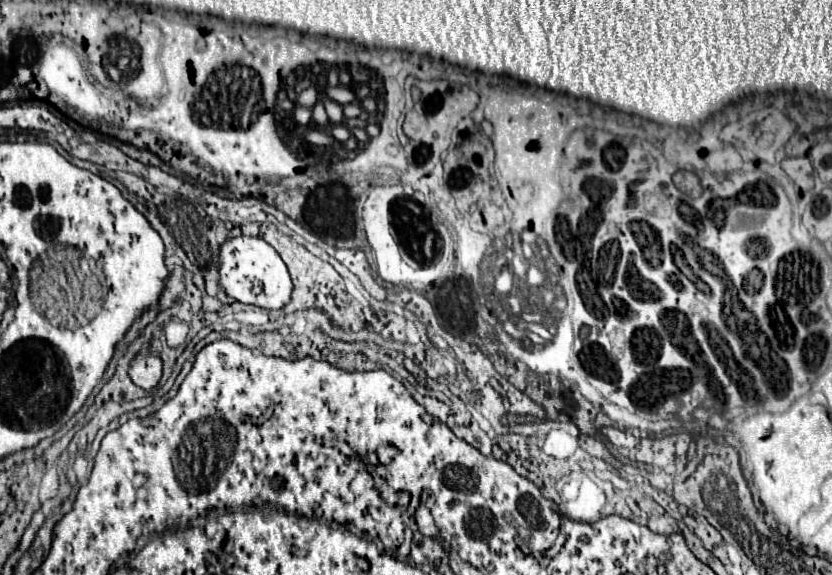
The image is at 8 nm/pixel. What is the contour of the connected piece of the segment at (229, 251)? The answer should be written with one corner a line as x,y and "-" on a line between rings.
230,237
220,245
220,255
218,255
218,273
220,273
220,289
240,301
240,303
250,303
258,305
264,309
280,309
290,301
292,285
290,285
290,275
280,259
280,255
264,241
258,237

